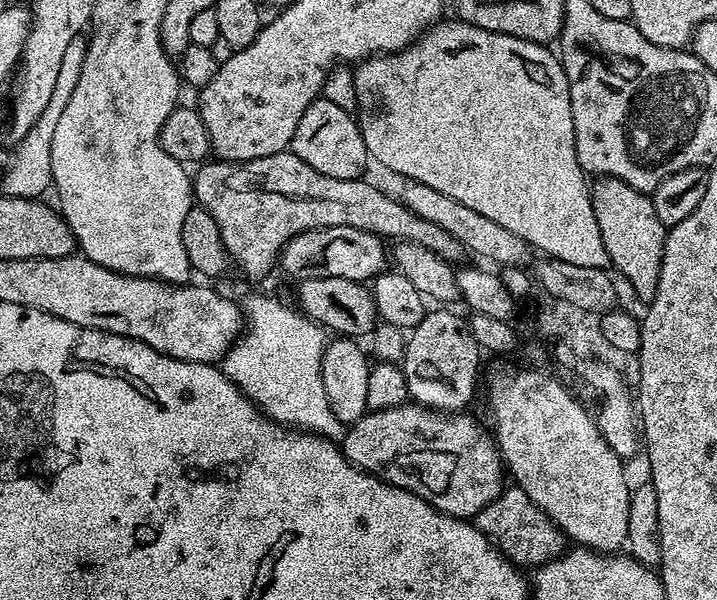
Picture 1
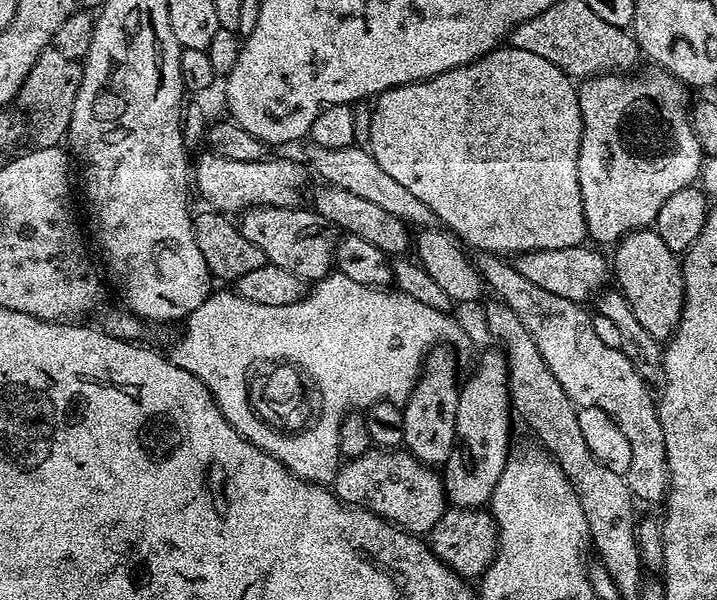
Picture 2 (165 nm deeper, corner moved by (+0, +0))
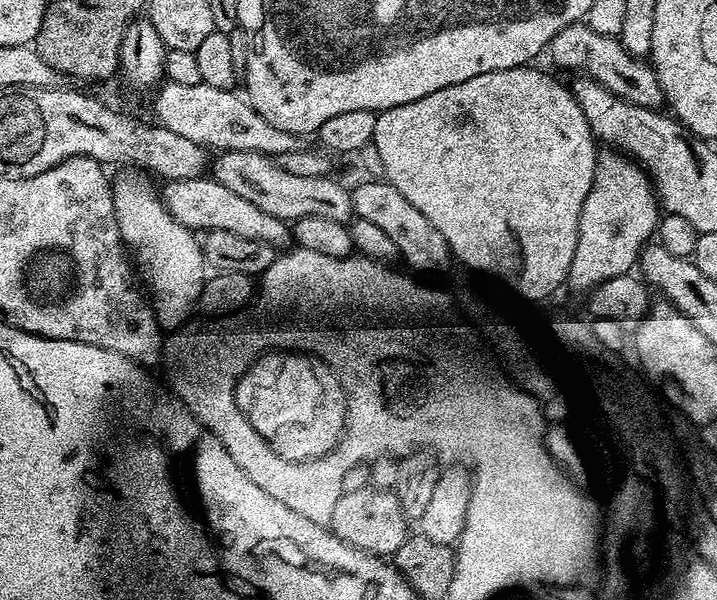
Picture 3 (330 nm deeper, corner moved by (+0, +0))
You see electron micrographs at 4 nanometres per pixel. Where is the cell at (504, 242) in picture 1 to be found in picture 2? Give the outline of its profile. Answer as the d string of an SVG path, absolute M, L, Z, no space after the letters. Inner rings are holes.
M584 244L566 246L558 250L534 250L521 252L514 263L522 278L534 282L534 286L547 290L550 294L558 294L558 298L570 298L570 302L587 305L595 301L601 292L610 284L610 264L595 247L588 248Z

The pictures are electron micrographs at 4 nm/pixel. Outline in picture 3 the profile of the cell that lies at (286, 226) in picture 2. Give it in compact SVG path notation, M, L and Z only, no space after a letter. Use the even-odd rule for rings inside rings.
M207 175L170 180L163 187L162 199L166 210L174 214L182 226L193 230L231 230L234 234L242 234L242 238L254 238L271 244L277 250L287 245L284 243L289 243L290 228L285 221L274 218L274 214L266 214L266 210L260 210L254 202L246 202L246 198L234 194L234 190Z

